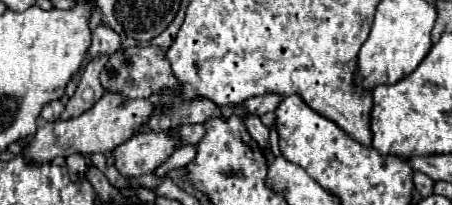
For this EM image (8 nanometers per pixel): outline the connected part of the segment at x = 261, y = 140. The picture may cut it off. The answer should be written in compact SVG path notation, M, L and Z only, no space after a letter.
M248 117L246 119L246 129L248 133L256 139L256 143L262 147L262 149L268 149L268 137L270 137L270 129L262 125L262 121L258 117Z

